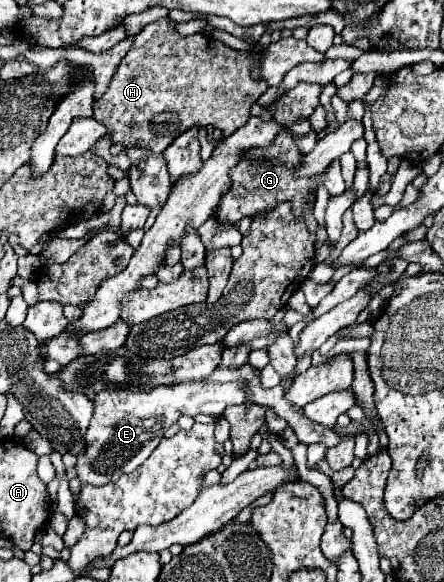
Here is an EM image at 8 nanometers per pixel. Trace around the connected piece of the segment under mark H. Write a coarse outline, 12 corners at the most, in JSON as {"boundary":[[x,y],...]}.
{"boundary":[[171,18],[143,28],[95,118],[163,152],[231,136],[269,88],[255,58]]}

